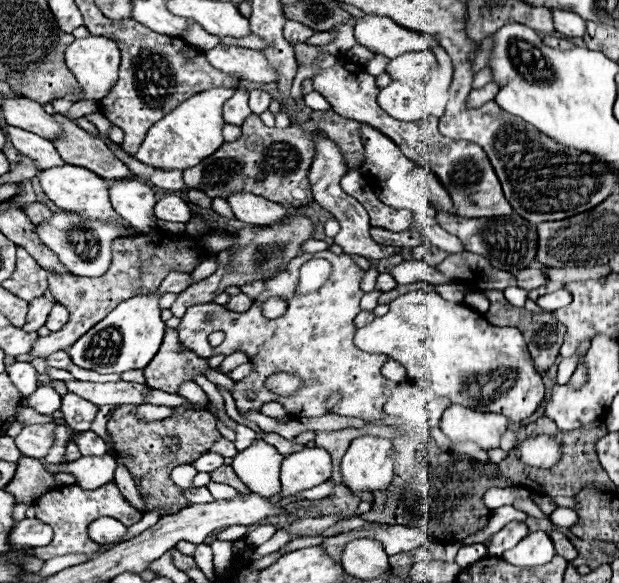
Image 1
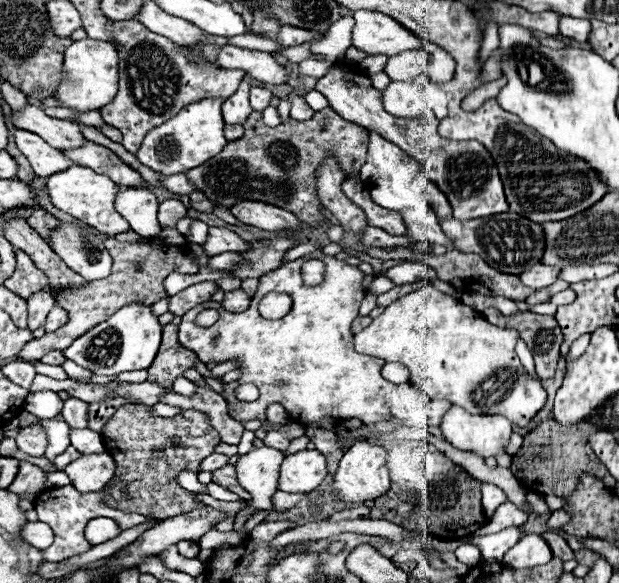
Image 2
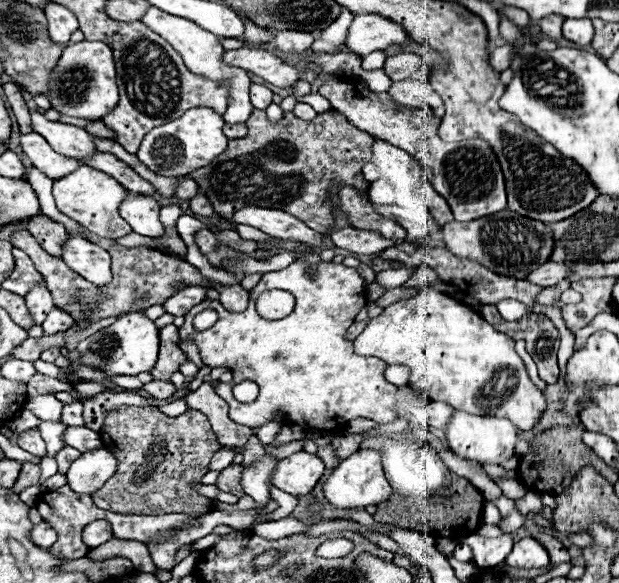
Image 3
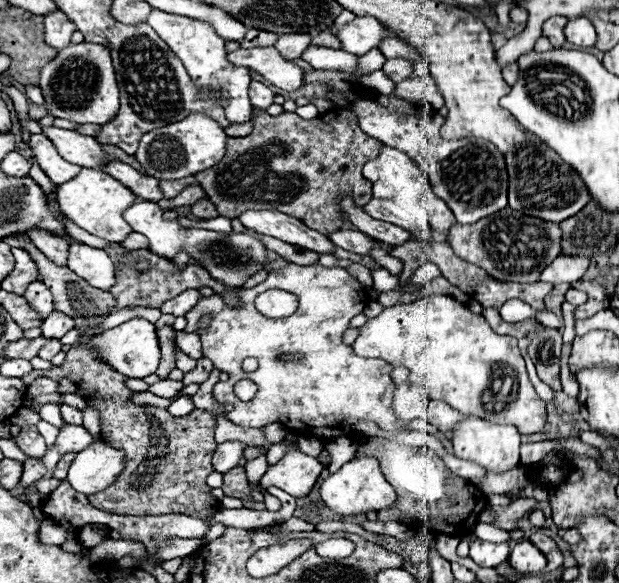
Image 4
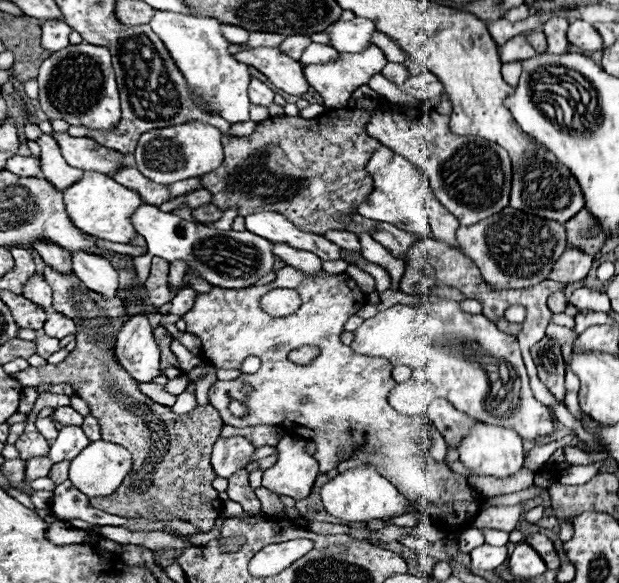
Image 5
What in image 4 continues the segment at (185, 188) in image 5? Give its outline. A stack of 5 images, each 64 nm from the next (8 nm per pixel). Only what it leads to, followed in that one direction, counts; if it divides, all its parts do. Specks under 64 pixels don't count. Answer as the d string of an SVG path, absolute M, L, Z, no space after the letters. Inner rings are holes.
M188 176L188 178L180 178L180 180L158 180L158 182L160 182L164 198L174 198L174 196L178 196L178 192L182 192L182 188L186 188L186 184L192 184L196 180L194 180L194 176Z

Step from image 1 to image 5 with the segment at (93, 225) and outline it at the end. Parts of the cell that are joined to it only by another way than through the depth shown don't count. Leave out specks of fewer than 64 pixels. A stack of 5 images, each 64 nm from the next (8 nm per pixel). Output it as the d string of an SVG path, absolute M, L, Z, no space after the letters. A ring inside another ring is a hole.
M74 252L72 270L88 288L94 288L94 292L102 292L102 296L116 296L118 272L104 256Z

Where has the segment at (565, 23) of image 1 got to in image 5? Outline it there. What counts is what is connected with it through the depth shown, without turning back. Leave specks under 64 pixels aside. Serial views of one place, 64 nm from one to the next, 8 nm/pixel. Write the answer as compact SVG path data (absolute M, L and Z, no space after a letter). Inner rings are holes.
M574 20L568 26L568 42L582 48L582 50L602 50L602 40L598 36L598 32L584 20Z

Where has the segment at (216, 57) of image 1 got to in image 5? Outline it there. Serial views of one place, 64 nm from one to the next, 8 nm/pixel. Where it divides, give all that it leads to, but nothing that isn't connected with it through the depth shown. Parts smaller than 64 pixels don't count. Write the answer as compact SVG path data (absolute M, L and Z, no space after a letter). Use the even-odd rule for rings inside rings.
M252 48L252 50L240 50L234 54L234 58L242 64L254 66L260 70L276 88L292 94L302 96L308 90L308 82L304 80L304 72L300 62L290 60L286 54L282 54L278 48Z

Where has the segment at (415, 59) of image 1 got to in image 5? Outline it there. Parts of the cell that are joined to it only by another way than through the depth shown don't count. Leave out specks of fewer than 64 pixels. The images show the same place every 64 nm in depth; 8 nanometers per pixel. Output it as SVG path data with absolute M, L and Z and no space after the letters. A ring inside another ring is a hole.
M388 62L388 64L382 68L382 74L384 74L390 82L394 82L394 84L398 84L398 86L410 76L408 68L406 68L404 64L398 64L398 62Z

